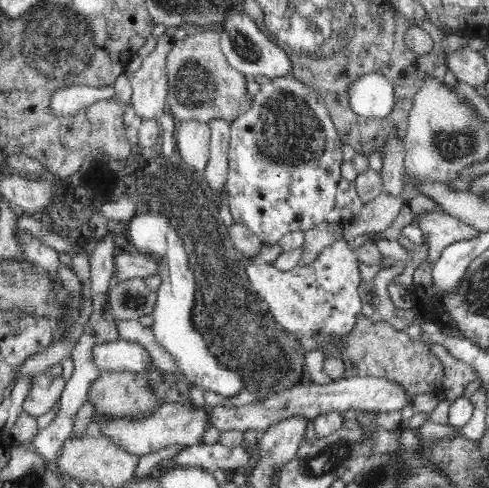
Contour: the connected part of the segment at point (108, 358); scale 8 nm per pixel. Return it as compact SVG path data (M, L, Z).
M118 340L113 342L96 342L92 347L92 362L100 372L114 371L118 373L150 373L154 362L146 348L135 341Z

